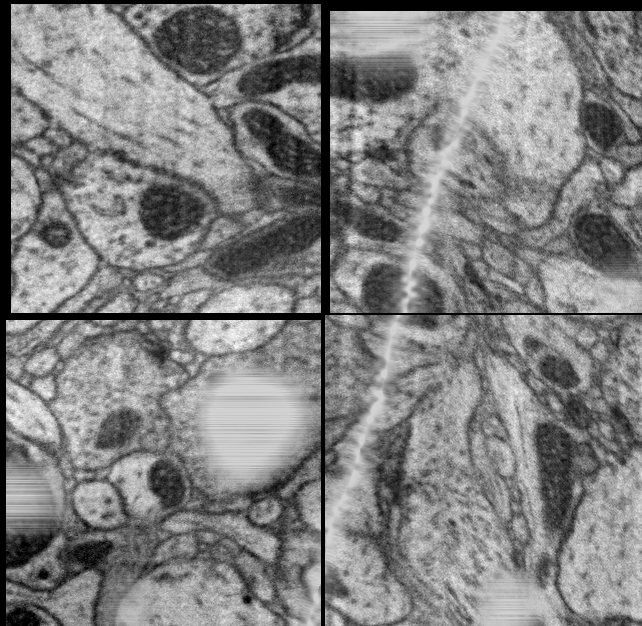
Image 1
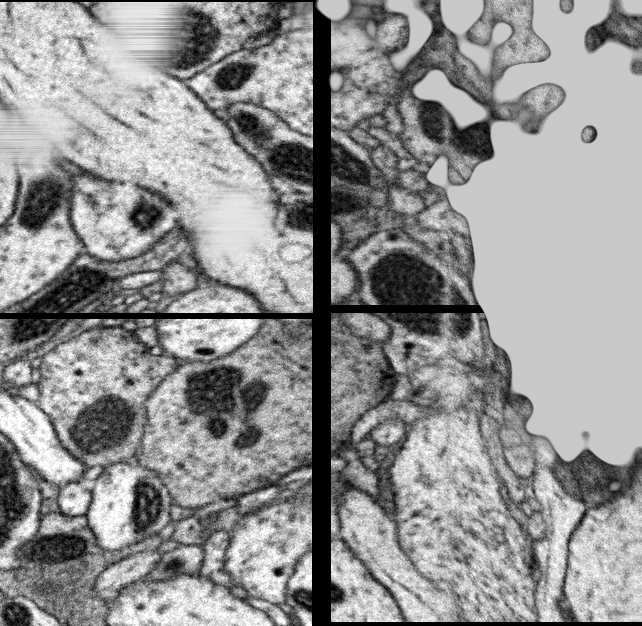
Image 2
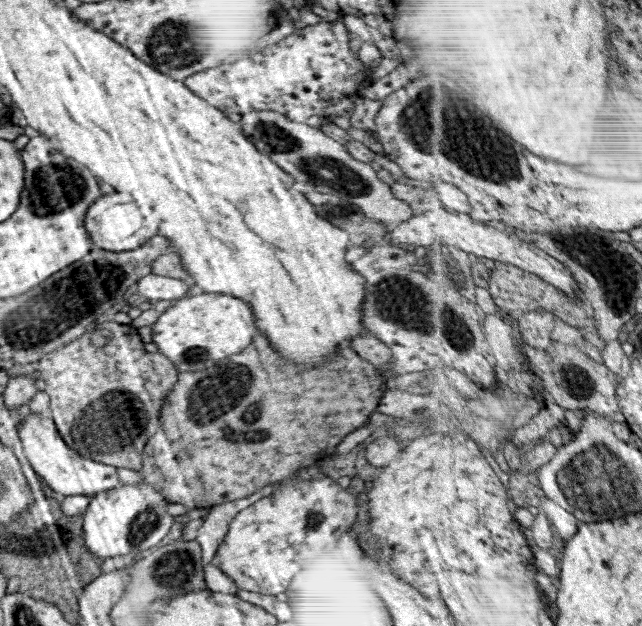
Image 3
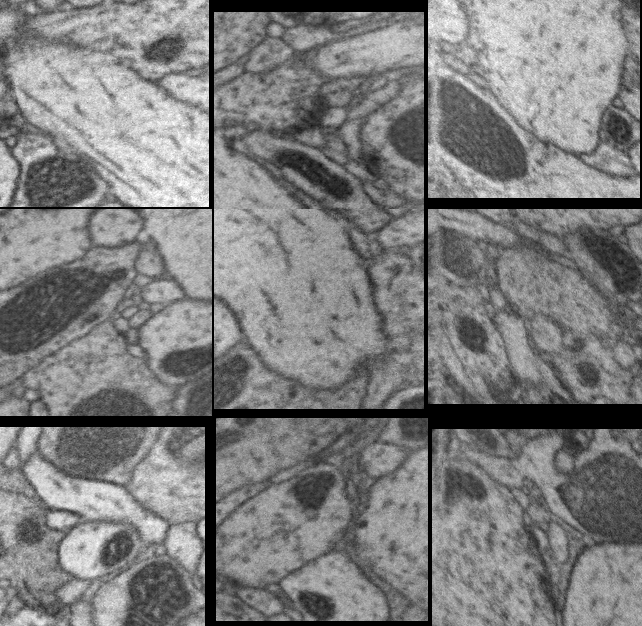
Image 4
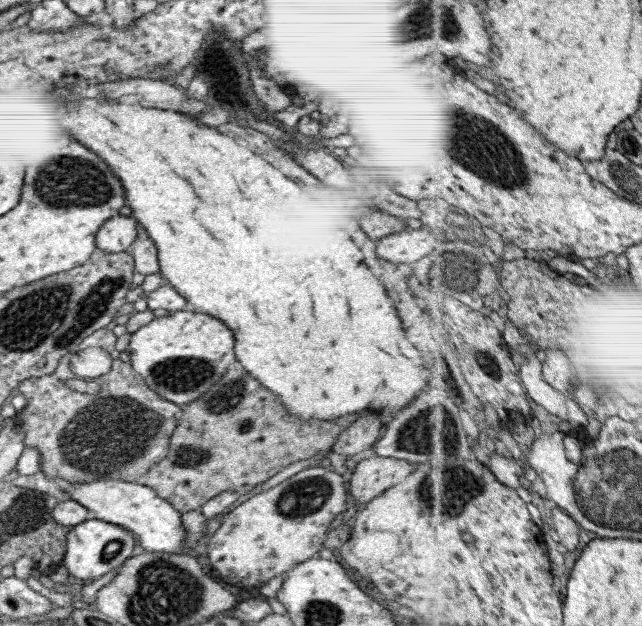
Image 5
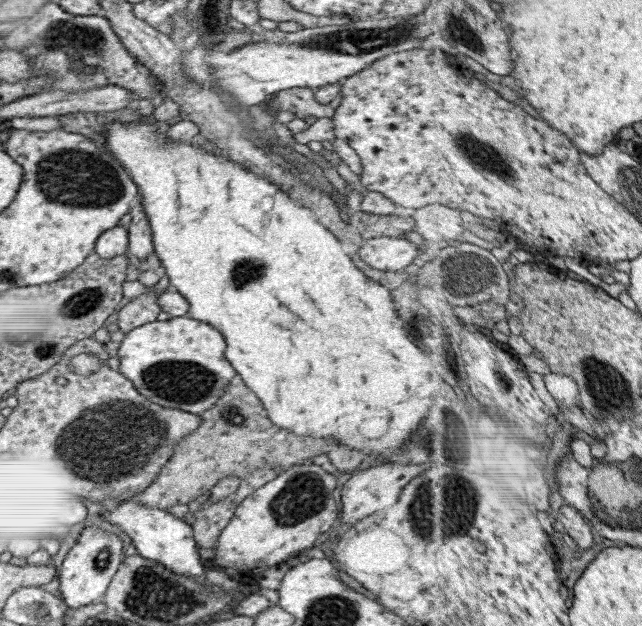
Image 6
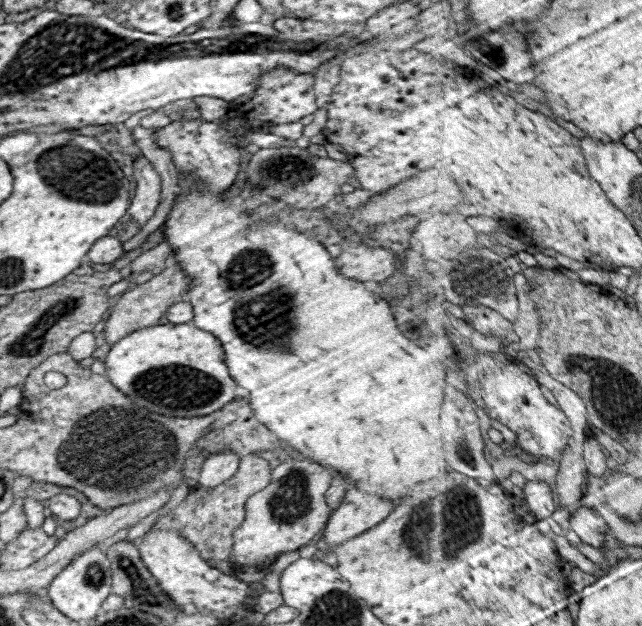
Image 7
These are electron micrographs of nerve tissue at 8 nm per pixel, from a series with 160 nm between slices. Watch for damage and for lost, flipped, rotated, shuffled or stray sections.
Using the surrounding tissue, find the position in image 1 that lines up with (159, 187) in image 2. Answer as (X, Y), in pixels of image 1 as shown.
(176, 195)

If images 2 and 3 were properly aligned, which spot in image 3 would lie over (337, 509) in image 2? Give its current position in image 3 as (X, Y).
(328, 514)

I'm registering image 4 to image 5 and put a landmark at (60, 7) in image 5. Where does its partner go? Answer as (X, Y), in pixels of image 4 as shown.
(54, 5)

